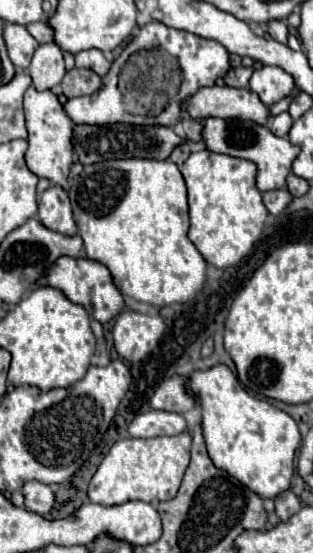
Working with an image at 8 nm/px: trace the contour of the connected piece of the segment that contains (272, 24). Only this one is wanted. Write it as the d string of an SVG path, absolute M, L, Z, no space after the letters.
M269 20L267 22L267 32L273 40L281 42L281 44L287 44L287 38L289 38L289 28L283 20Z

